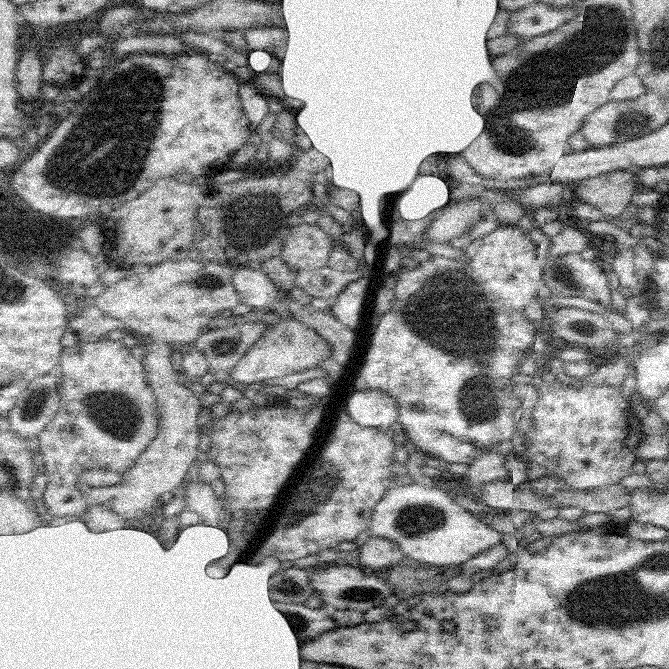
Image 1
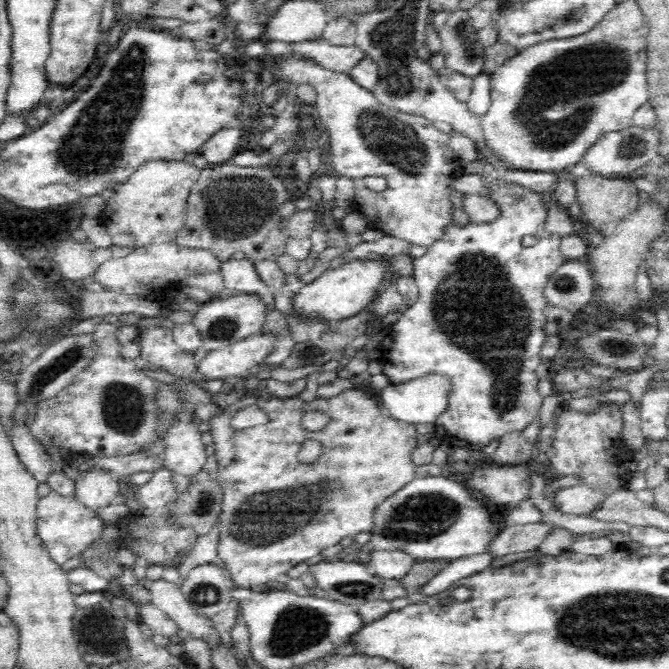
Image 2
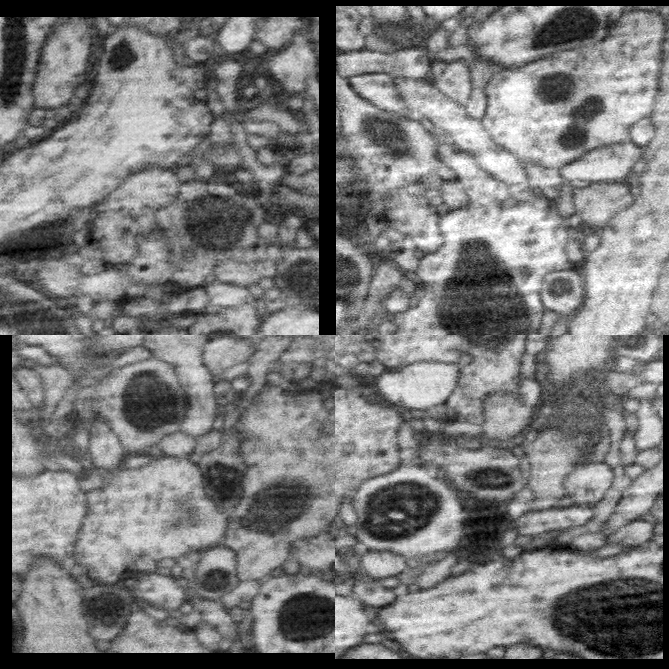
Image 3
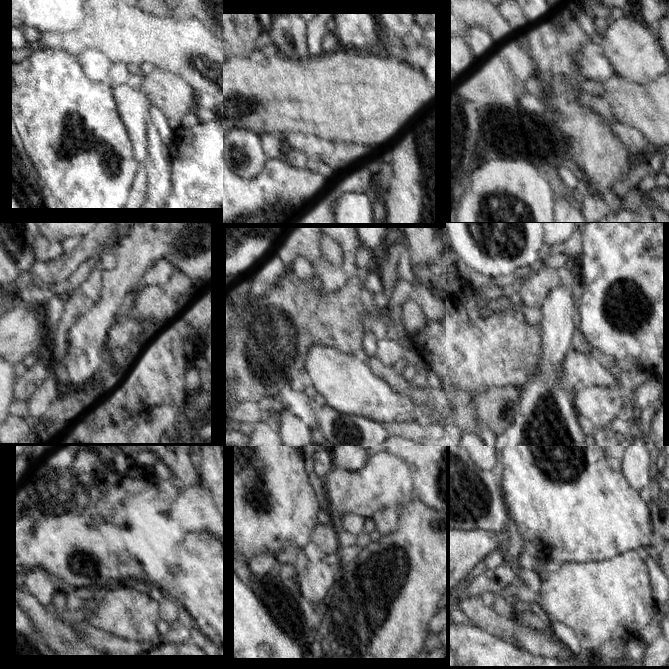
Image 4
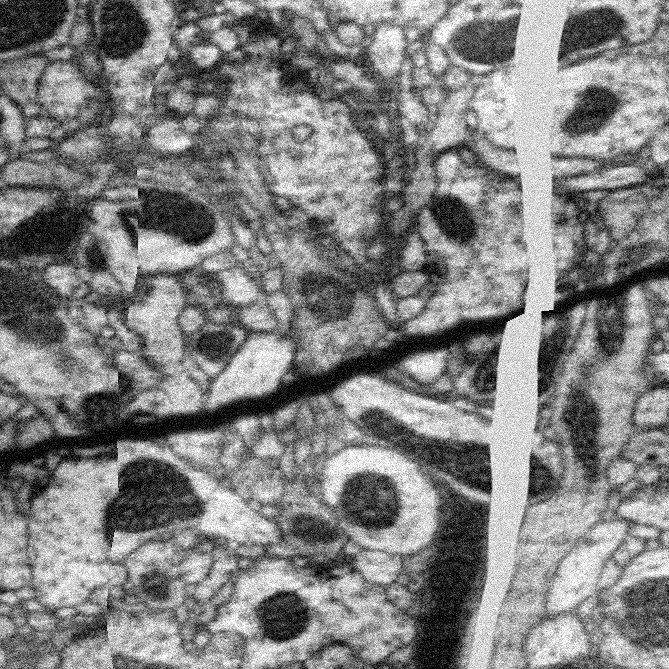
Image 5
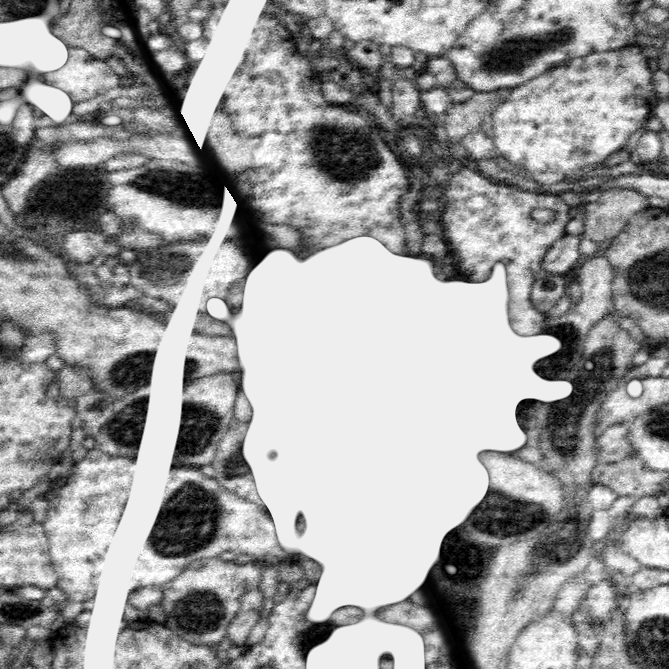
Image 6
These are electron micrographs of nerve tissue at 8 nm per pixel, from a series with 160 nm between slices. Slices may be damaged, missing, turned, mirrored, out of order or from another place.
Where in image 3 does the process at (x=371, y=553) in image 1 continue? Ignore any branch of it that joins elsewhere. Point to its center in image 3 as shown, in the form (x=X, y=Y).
(x=376, y=565)

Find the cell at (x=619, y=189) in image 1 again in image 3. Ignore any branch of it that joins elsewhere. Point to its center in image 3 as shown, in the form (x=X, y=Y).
(x=598, y=203)

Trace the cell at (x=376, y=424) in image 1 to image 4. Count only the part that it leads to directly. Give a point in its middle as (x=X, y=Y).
(x=353, y=213)

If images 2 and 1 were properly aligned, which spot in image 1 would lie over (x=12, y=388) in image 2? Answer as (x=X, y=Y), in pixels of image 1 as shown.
(x=18, y=403)

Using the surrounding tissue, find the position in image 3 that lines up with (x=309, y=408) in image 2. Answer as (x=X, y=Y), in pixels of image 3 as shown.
(x=320, y=392)

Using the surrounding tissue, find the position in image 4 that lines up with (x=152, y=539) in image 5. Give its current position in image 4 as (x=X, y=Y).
(x=584, y=442)

